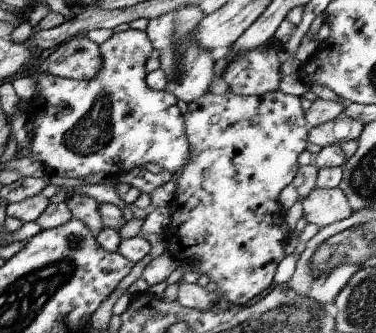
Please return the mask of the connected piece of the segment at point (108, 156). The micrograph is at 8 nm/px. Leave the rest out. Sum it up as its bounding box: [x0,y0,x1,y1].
[29,28,189,180]

